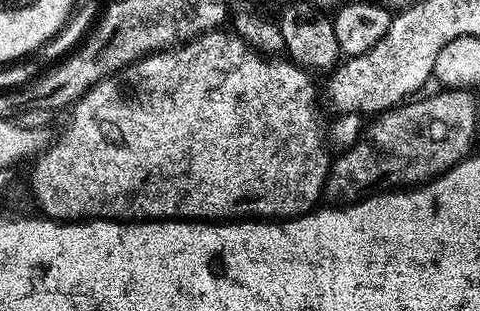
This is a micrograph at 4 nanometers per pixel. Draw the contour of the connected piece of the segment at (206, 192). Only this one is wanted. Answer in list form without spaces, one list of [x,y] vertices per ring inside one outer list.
[[[218,28],[218,29],[216,29],[216,30],[209,30],[209,31],[207,31],[207,32],[206,32],[206,33],[205,33],[205,34],[200,34],[200,36],[198,36],[198,37],[197,37],[197,38],[190,38],[190,39],[189,39],[189,41],[188,41],[188,42],[186,42],[186,43],[184,43],[184,44],[181,44],[181,45],[178,45],[178,46],[177,46],[177,47],[176,47],[176,48],[166,48],[166,49],[164,49],[164,50],[158,50],[158,51],[156,51],[156,52],[154,52],[154,53],[152,53],[152,54],[147,54],[147,55],[145,55],[145,57],[143,57],[143,58],[141,58],[141,59],[139,59],[139,60],[138,60],[138,62],[132,62],[132,63],[131,63],[131,64],[130,64],[130,65],[129,65],[129,66],[125,66],[125,67],[123,67],[123,69],[122,69],[122,70],[118,70],[118,71],[117,71],[117,73],[115,73],[115,74],[113,74],[113,75],[111,75],[111,77],[109,77],[109,78],[105,78],[105,79],[103,79],[103,80],[102,80],[102,81],[101,81],[101,82],[100,82],[100,83],[99,83],[99,84],[95,84],[95,85],[94,85],[94,86],[93,86],[93,87],[91,87],[91,89],[89,89],[89,90],[88,90],[88,92],[86,92],[86,93],[85,93],[85,94],[84,94],[84,96],[83,96],[83,97],[81,97],[81,98],[80,98],[80,100],[79,100],[79,101],[78,101],[78,102],[75,102],[75,103],[73,103],[73,105],[72,105],[72,107],[71,107],[71,109],[70,109],[70,110],[69,110],[69,111],[68,111],[68,114],[69,114],[69,113],[70,113],[70,114],[69,114],[69,123],[67,123],[67,124],[66,124],[66,126],[65,126],[65,127],[63,127],[63,128],[62,128],[62,130],[61,130],[61,135],[59,135],[59,136],[58,136],[58,138],[57,138],[57,135],[56,135],[56,137],[54,137],[54,138],[53,138],[53,139],[52,139],[52,141],[50,141],[50,143],[49,143],[49,145],[48,145],[48,146],[46,146],[46,147],[45,147],[45,149],[44,149],[44,150],[42,150],[42,151],[41,151],[41,153],[40,153],[40,154],[38,154],[38,155],[37,155],[37,157],[36,157],[36,159],[35,159],[35,161],[34,161],[34,162],[33,162],[33,163],[32,163],[32,166],[33,166],[33,165],[34,165],[34,166],[33,166],[33,171],[31,171],[31,172],[30,172],[30,174],[29,174],[29,190],[30,190],[30,192],[31,192],[31,193],[33,193],[33,198],[34,198],[34,200],[35,200],[35,201],[37,201],[37,206],[38,206],[38,208],[39,208],[39,209],[41,209],[41,210],[38,210],[38,211],[40,211],[40,213],[41,213],[41,214],[42,214],[42,215],[44,215],[44,217],[46,217],[46,218],[55,218],[55,219],[57,219],[57,221],[59,221],[59,222],[80,222],[80,221],[82,221],[82,220],[88,220],[88,219],[90,219],[90,218],[111,218],[111,219],[114,219],[114,220],[116,220],[116,221],[118,221],[118,222],[132,222],[132,221],[135,221],[135,222],[143,222],[143,221],[146,221],[146,220],[284,220],[284,219],[286,219],[286,218],[298,218],[298,216],[300,216],[300,215],[301,215],[301,214],[308,214],[308,213],[310,213],[310,211],[312,211],[312,210],[313,210],[313,209],[314,209],[314,207],[316,207],[316,206],[317,206],[317,205],[318,205],[318,203],[320,203],[320,202],[317,202],[317,201],[319,201],[319,200],[320,200],[320,198],[321,198],[321,193],[323,193],[323,192],[324,192],[324,190],[327,190],[327,183],[328,183],[328,182],[329,182],[329,181],[330,181],[330,178],[331,178],[331,167],[332,167],[332,165],[333,165],[333,159],[334,159],[334,155],[333,155],[333,154],[332,154],[332,153],[330,153],[330,154],[329,154],[329,142],[328,142],[328,140],[327,140],[327,139],[325,139],[325,126],[324,126],[324,124],[323,124],[323,123],[321,123],[321,110],[320,110],[320,108],[319,108],[319,107],[317,107],[317,90],[316,90],[316,88],[315,88],[315,87],[313,87],[313,82],[312,82],[312,80],[311,80],[311,79],[309,79],[309,78],[312,78],[312,77],[311,77],[311,74],[310,74],[310,71],[307,71],[307,70],[302,70],[302,69],[301,69],[301,67],[300,67],[300,66],[298,66],[298,65],[297,65],[297,63],[296,63],[296,62],[294,62],[294,61],[292,61],[292,60],[286,60],[286,59],[285,59],[285,58],[284,58],[284,57],[281,57],[281,56],[266,56],[266,55],[263,55],[263,54],[261,54],[261,53],[259,53],[259,51],[257,51],[257,50],[253,50],[253,49],[252,49],[252,48],[251,48],[251,47],[250,47],[250,46],[248,46],[248,44],[247,44],[247,43],[245,43],[245,42],[244,42],[244,40],[243,40],[243,39],[241,39],[241,37],[239,37],[239,35],[238,35],[238,34],[234,34],[234,33],[232,33],[232,32],[230,32],[230,31],[229,31],[229,30],[228,30],[228,29],[225,29],[225,28]]]

